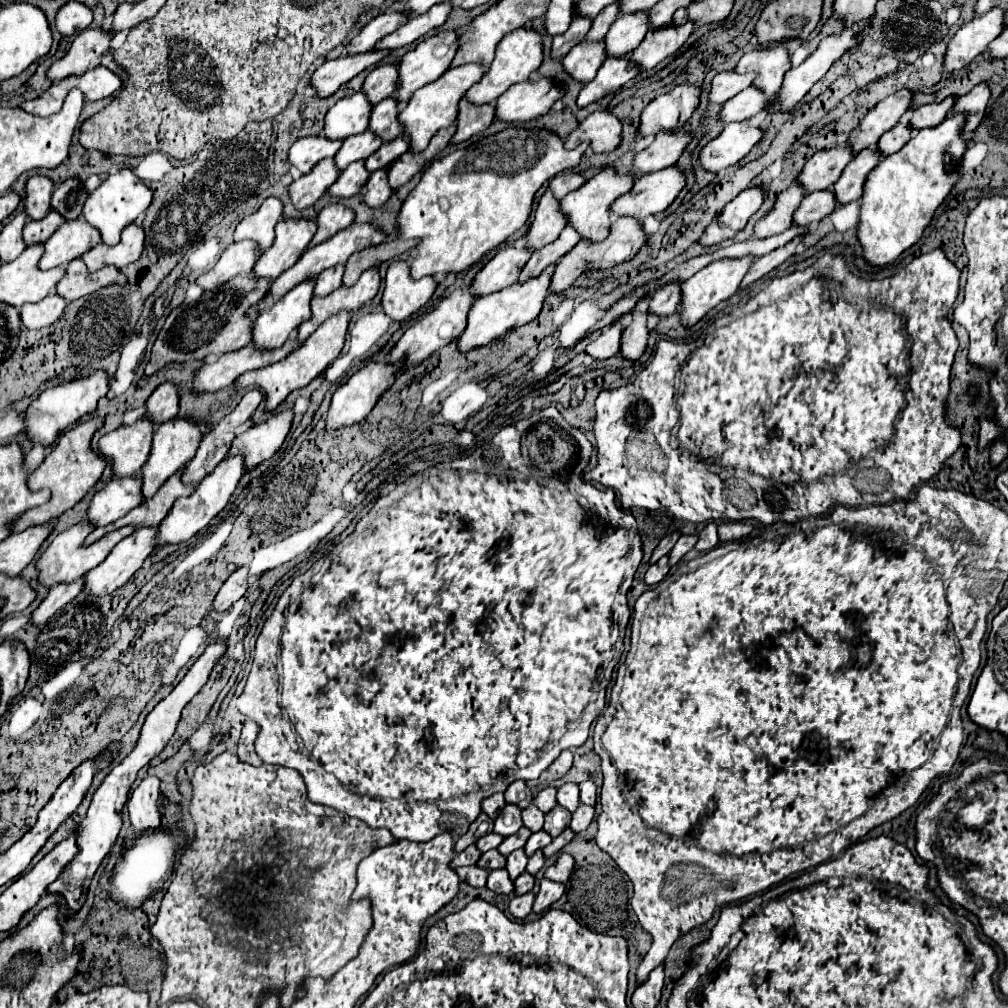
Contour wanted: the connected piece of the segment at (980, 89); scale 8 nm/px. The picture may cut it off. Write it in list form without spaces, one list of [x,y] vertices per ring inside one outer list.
[[[982,82],[976,88],[972,88],[968,94],[964,94],[964,96],[960,96],[956,100],[952,112],[966,112],[968,114],[968,122],[964,126],[964,134],[966,136],[970,136],[978,128],[978,124],[982,122],[990,98],[992,98],[990,88],[988,88],[988,84]]]

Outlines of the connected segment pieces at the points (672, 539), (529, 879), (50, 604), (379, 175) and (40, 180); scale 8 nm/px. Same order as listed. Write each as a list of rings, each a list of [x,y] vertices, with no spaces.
[[[672,532],[672,534],[664,536],[664,538],[660,540],[660,544],[656,546],[656,550],[654,550],[654,554],[652,554],[650,562],[654,564],[654,562],[658,562],[662,556],[666,556],[666,554],[674,548],[674,544],[676,544],[676,540],[678,540],[678,538],[680,538],[680,532]]]
[[[528,872],[520,874],[514,882],[516,882],[516,890],[514,890],[514,894],[526,894],[526,892],[530,892],[530,890],[534,888],[534,876],[528,874]]]
[[[76,580],[72,584],[56,584],[50,588],[48,596],[40,602],[40,606],[30,614],[30,622],[32,624],[44,624],[50,616],[54,616],[60,608],[64,608],[72,598],[76,598],[80,594],[84,580]]]
[[[386,170],[372,172],[366,186],[364,186],[364,202],[366,202],[366,206],[380,208],[390,198],[390,194],[392,194],[392,190],[388,186]]]
[[[32,176],[26,182],[26,212],[32,220],[40,220],[50,212],[54,182],[48,176]]]

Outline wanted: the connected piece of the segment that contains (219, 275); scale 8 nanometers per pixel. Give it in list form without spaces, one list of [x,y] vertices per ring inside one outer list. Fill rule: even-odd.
[[[242,240],[242,242],[232,242],[220,256],[220,260],[216,262],[216,266],[202,274],[196,284],[202,286],[204,290],[212,290],[218,288],[220,284],[226,284],[228,280],[232,280],[234,276],[246,276],[252,272],[256,262],[256,244],[250,240]]]

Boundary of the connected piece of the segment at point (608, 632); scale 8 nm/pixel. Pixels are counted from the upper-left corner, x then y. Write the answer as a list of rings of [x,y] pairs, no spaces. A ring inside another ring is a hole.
[[[554,406],[540,410],[540,414],[534,414],[532,418],[524,418],[516,424],[500,428],[500,432],[486,444],[486,452],[482,448],[476,448],[468,456],[454,458],[450,462],[440,462],[426,468],[424,472],[412,474],[390,494],[382,496],[370,508],[370,512],[358,520],[354,532],[344,538],[338,546],[334,546],[330,554],[320,558],[310,570],[306,570],[298,578],[294,578],[279,598],[272,616],[264,622],[264,628],[256,640],[256,654],[246,680],[246,688],[238,698],[238,710],[260,726],[256,738],[256,752],[262,762],[298,770],[306,782],[308,798],[316,804],[332,806],[348,816],[360,818],[372,828],[388,828],[398,840],[408,838],[414,842],[428,842],[436,834],[446,830],[452,832],[454,838],[466,834],[468,826],[482,812],[480,804],[484,800],[484,792],[470,790],[484,788],[488,792],[498,780],[510,776],[508,770],[514,770],[512,774],[516,780],[536,780],[562,750],[582,746],[588,738],[592,716],[596,720],[596,716],[604,710],[606,704],[606,686],[611,682],[612,668],[615,667],[612,662],[615,646],[616,662],[620,662],[622,632],[630,618],[630,610],[626,606],[626,592],[630,590],[634,572],[642,562],[642,542],[636,530],[636,520],[628,514],[626,526],[618,526],[616,520],[612,520],[610,516],[606,516],[608,520],[600,520],[598,516],[598,508],[616,506],[614,494],[610,494],[612,490],[606,490],[608,494],[598,494],[604,490],[598,490],[582,478],[584,466],[590,460],[590,450],[592,444],[588,442],[588,438],[580,430],[572,428]],[[406,794],[408,800],[432,800],[432,804],[396,800],[406,798]]]

